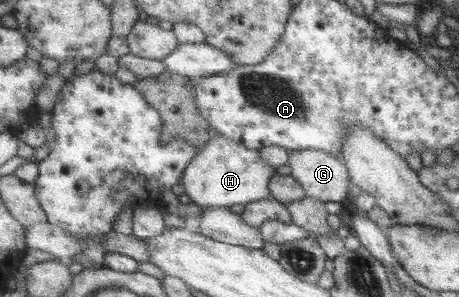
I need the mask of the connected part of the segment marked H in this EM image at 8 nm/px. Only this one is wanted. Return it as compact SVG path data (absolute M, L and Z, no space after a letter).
M221 134L193 159L182 184L193 203L204 208L230 208L240 203L249 208L252 202L274 198L271 181L276 175L276 168L265 161L258 149L250 149L242 142Z

